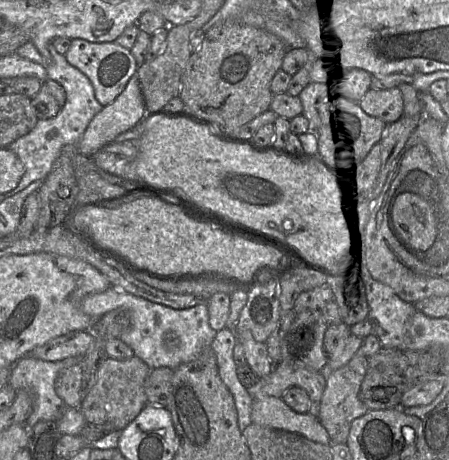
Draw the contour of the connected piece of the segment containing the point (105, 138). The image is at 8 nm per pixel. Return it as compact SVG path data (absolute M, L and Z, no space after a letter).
M135 73L129 79L119 96L110 104L103 106L100 112L94 116L88 124L79 143L76 145L76 151L83 158L102 143L113 142L119 135L142 123L145 114L146 107L141 93L139 79Z

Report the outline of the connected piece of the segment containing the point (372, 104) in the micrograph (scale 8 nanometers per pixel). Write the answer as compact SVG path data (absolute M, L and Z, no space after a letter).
M398 87L384 90L370 88L358 103L365 113L386 124L397 121L404 112L403 96Z

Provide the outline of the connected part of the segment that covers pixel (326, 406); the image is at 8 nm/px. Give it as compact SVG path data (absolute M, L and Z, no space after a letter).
M356 353L343 367L326 373L326 387L321 399L318 420L327 430L333 443L347 443L352 421L369 411L359 398L367 367L368 357Z

